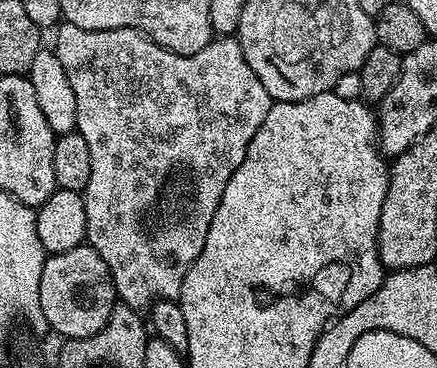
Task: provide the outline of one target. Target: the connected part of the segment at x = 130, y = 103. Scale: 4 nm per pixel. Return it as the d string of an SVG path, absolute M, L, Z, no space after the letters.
M63 23L58 26L55 35L53 52L57 59L61 59L61 67L65 67L65 75L69 75L69 87L73 87L73 95L77 98L75 127L85 139L85 143L89 143L89 155L93 159L93 171L89 174L89 183L82 192L87 220L86 244L92 245L97 255L105 259L118 300L130 309L143 311L160 299L178 298L183 276L195 262L197 255L201 255L201 247L205 247L205 235L209 235L209 223L213 223L213 215L221 203L221 195L225 195L225 183L229 183L233 171L241 167L245 151L249 151L253 135L257 135L257 127L261 127L261 123L265 123L265 115L269 115L273 104L269 91L261 87L261 79L253 75L253 67L249 67L245 51L241 51L238 40L231 35L211 40L201 51L188 57L163 49L138 29L85 31L81 27Z

